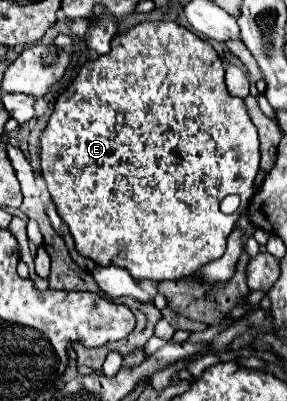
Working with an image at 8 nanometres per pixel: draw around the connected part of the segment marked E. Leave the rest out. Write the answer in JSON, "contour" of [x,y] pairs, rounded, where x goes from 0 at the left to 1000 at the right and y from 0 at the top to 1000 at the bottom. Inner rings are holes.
{"contour":[[[495,55],[467,70],[453,70],[432,85],[411,85],[390,100],[390,130],[300,155],[251,214],[209,234],[209,244],[188,259],[188,279],[139,339],[146,379],[139,379],[139,414],[146,414],[146,439],[167,459],[167,479],[181,489],[181,504],[195,509],[195,524],[209,544],[230,554],[244,584],[258,589],[265,623],[286,638],[321,643],[348,663],[418,663],[439,668],[474,698],[634,698],[690,678],[697,663],[718,653],[739,653],[767,643],[787,623],[787,594],[815,574],[829,544],[857,529],[871,494],[885,484],[885,444],[899,429],[906,409],[906,379],[899,379],[899,334],[892,319],[857,279],[850,249],[815,244],[794,234],[787,209],[780,209],[780,160],[753,125],[641,65],[620,65],[613,55]],[[794,484],[829,484],[843,509],[836,524],[780,539],[767,529],[767,504]]]}

